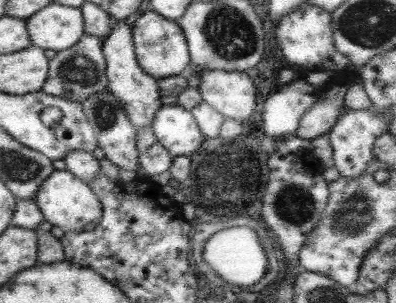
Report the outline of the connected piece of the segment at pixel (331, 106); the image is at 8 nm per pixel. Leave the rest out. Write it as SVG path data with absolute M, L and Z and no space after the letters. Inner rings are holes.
M333 83L319 97L319 101L316 101L309 111L305 111L301 115L299 127L294 132L296 139L312 140L322 135L328 135L339 116L342 116L343 112L347 110L344 105L345 90L347 89L349 89L349 83L347 85Z

